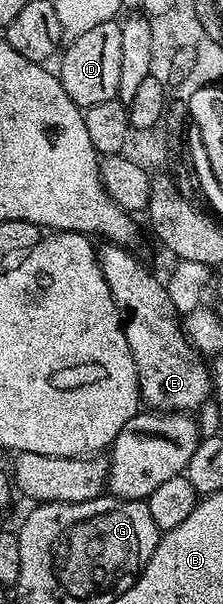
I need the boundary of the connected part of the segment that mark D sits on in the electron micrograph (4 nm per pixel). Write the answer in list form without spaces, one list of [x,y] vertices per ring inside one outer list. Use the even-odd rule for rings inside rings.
[[[118,19],[101,22],[93,30],[74,37],[71,44],[62,49],[63,61],[57,67],[57,75],[65,94],[78,108],[87,109],[101,102],[109,102],[119,95],[121,82],[121,23]]]

